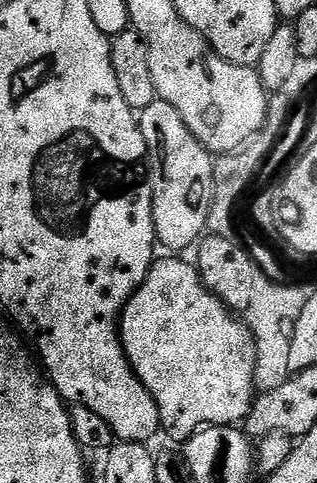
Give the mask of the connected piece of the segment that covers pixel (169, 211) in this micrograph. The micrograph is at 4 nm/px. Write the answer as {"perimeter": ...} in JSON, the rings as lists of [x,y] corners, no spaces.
{"perimeter":[[[154,100],[140,114],[146,143],[148,180],[152,185],[152,218],[154,234],[159,245],[181,254],[186,247],[203,239],[210,217],[214,193],[215,157],[184,126],[184,118],[168,102]]]}

